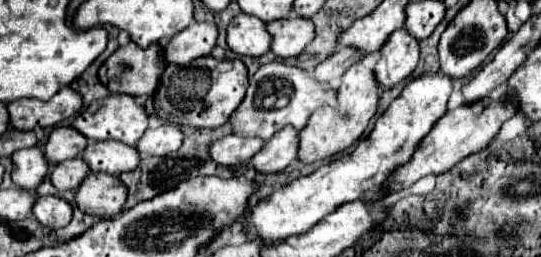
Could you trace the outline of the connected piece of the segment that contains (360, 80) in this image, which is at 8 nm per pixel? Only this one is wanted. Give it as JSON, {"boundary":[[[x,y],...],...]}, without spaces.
{"boundary":[[[362,63],[352,65],[344,75],[342,83],[336,89],[336,107],[320,107],[308,121],[308,125],[298,133],[298,161],[302,163],[314,163],[320,159],[328,159],[336,153],[346,151],[352,147],[364,129],[368,127],[368,121],[376,113],[380,89],[376,87],[376,77],[372,71],[368,71]]]}

